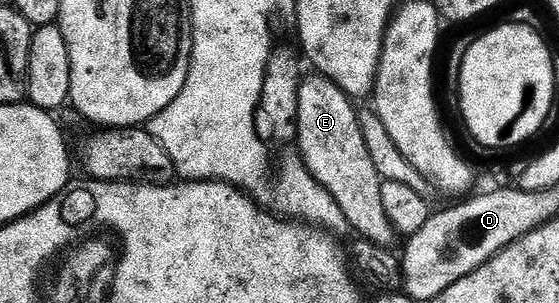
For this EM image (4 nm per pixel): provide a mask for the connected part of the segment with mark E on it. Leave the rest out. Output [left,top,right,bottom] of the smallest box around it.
[294,77,398,248]

